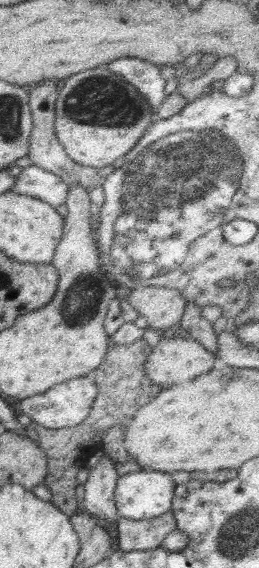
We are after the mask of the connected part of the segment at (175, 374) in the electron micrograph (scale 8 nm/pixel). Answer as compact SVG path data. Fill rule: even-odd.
M162 336L159 344L152 349L145 360L144 368L151 383L165 388L193 381L193 378L213 369L214 361L214 355L207 351L196 339L191 337L166 338Z

